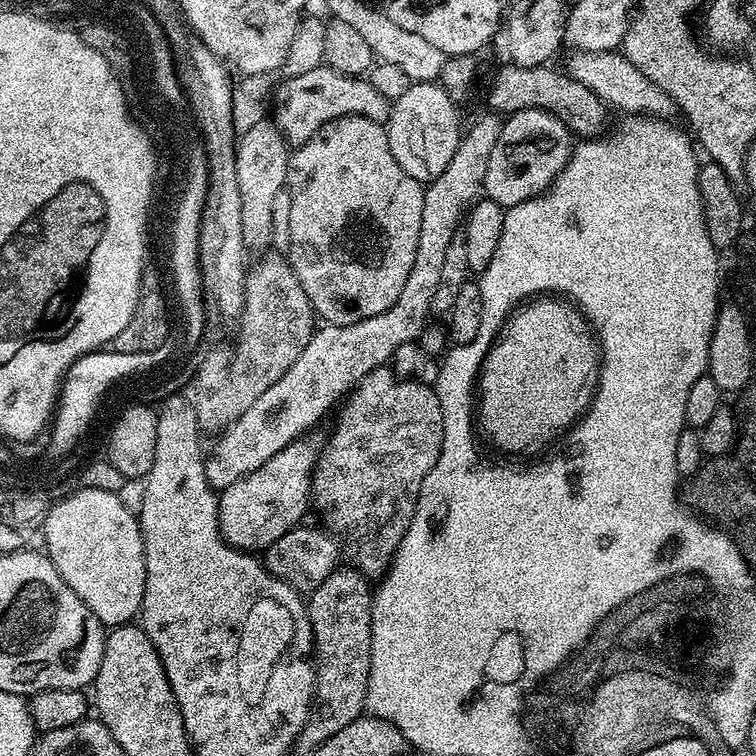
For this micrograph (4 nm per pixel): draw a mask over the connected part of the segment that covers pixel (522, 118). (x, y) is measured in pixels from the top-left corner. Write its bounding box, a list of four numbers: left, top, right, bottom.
[483,108,573,210]

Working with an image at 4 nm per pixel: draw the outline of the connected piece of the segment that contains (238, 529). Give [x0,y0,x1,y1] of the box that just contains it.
[218,442,317,554]

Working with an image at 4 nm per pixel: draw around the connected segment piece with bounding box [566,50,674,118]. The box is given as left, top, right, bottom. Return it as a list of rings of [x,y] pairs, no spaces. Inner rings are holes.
[[[573,51],[571,55],[566,66],[567,74],[582,82],[582,86],[589,88],[609,109],[621,108],[621,113],[624,114],[643,114],[657,118],[671,117],[671,112],[674,112],[671,98],[658,90],[658,86],[654,86],[654,82],[650,82],[650,78],[646,78],[646,74],[638,70],[638,66],[629,62],[623,51]]]

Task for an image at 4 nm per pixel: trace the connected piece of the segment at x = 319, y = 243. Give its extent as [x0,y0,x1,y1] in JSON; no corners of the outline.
[286,116,425,324]

